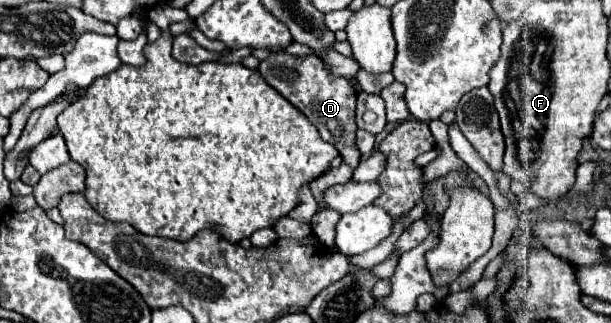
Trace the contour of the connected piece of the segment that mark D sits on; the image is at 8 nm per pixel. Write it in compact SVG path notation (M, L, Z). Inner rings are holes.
M278 51L270 59L262 61L258 71L268 85L272 85L282 97L286 97L296 109L300 109L308 117L308 121L314 123L314 127L318 129L324 141L338 147L344 163L348 163L352 169L358 165L360 151L356 149L356 143L354 143L356 129L358 129L354 121L356 93L346 79L332 77L324 61L320 61L320 57L316 55L304 55L294 59L286 51Z

